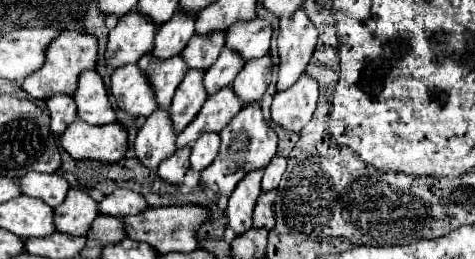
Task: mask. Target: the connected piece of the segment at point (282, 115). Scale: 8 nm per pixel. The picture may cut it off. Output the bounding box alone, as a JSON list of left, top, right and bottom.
[271,75,317,133]

